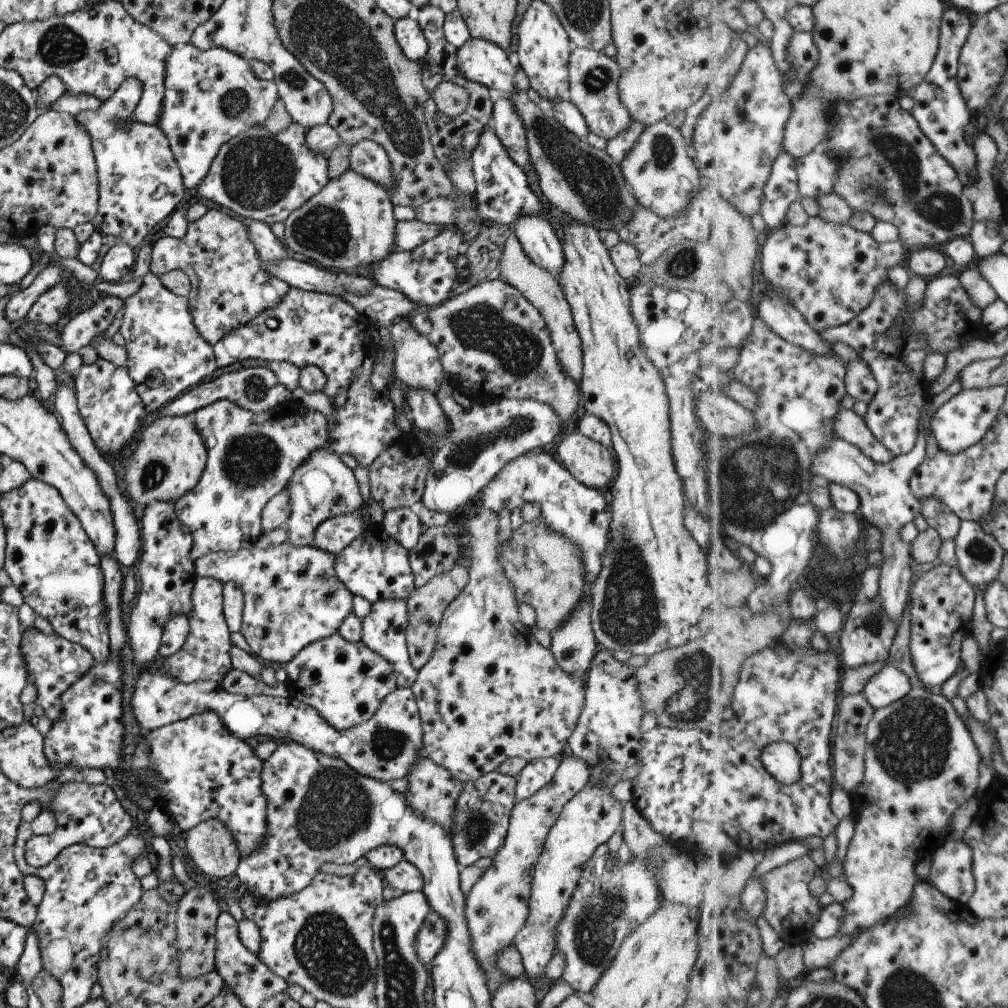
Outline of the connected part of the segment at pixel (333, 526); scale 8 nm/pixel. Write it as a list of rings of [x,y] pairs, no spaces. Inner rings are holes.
[[[361,510],[326,519],[313,534],[313,545],[316,548],[337,555],[344,550],[357,536],[362,534],[366,524]]]

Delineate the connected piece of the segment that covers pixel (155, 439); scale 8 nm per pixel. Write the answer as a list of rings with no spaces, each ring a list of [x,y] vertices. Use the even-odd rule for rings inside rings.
[[[190,416],[157,417],[152,424],[142,428],[135,441],[134,454],[128,452],[128,463],[123,464],[124,482],[132,504],[147,506],[153,501],[176,502],[198,484],[207,463],[207,448]]]

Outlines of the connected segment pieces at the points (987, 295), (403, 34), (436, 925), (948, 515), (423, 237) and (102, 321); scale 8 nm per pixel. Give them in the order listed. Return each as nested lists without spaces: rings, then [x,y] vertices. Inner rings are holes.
[[[970,265],[961,270],[960,281],[972,295],[973,301],[984,310],[1001,298],[998,291],[984,276],[979,265]]]
[[[404,17],[395,21],[393,29],[396,40],[406,55],[406,58],[409,58],[415,63],[422,60],[428,50],[428,43],[419,24],[409,17]]]
[[[429,912],[417,934],[416,954],[420,962],[430,964],[446,938],[447,926],[439,914]]]
[[[938,497],[923,500],[922,513],[928,522],[946,539],[956,539],[963,527],[963,520]]]
[[[418,219],[397,221],[395,226],[395,250],[411,251],[435,237],[446,227],[429,225]]]
[[[97,295],[91,308],[76,314],[62,328],[61,349],[69,354],[90,345],[94,337],[102,335],[114,322],[118,310],[123,308],[125,301],[114,295]]]

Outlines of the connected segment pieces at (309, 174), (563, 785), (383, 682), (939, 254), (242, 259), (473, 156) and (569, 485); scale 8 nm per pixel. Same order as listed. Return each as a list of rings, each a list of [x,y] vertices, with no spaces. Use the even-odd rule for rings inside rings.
[[[292,121],[284,130],[274,134],[270,132],[264,124],[250,126],[246,132],[238,134],[238,136],[232,137],[222,148],[219,150],[217,157],[212,161],[211,169],[208,174],[204,177],[204,180],[197,186],[197,192],[200,194],[204,200],[210,200],[222,208],[228,208],[232,210],[234,214],[238,216],[244,216],[244,218],[250,218],[253,221],[260,221],[268,224],[268,226],[274,224],[275,222],[285,222],[285,220],[292,214],[293,210],[299,209],[309,198],[312,198],[315,194],[318,194],[320,190],[327,185],[329,181],[328,176],[328,159],[322,153],[315,153],[308,145],[305,137],[307,136],[308,128],[304,125],[295,123]]]
[[[560,758],[552,780],[537,793],[517,802],[509,816],[509,827],[502,846],[492,858],[490,868],[466,895],[465,915],[472,937],[472,948],[480,966],[487,974],[490,992],[494,992],[507,977],[496,968],[495,956],[513,942],[528,920],[529,900],[535,864],[544,852],[550,829],[556,824],[564,805],[570,802],[589,781],[590,768],[583,758]]]
[[[336,632],[304,647],[287,662],[286,684],[306,696],[305,705],[312,706],[337,731],[351,729],[374,716],[382,701],[397,689],[395,668],[387,658],[376,654],[364,641],[350,642]]]
[[[924,247],[910,251],[907,266],[916,275],[936,279],[946,270],[948,260],[942,248]]]
[[[214,208],[197,221],[189,223],[182,239],[164,237],[152,244],[150,272],[158,276],[174,269],[183,270],[191,280],[191,292],[188,296],[189,309],[193,323],[200,336],[214,346],[225,334],[247,325],[264,310],[276,306],[289,291],[289,284],[271,275],[264,267],[259,252],[247,233],[247,226]]]
[[[488,126],[482,131],[476,148],[470,153],[470,159],[477,186],[474,198],[479,215],[478,223],[511,226],[520,215],[539,214],[543,216],[542,204],[530,189],[524,169],[510,158],[492,126]]]
[[[542,449],[531,450],[507,462],[481,491],[481,508],[494,512],[502,508],[513,511],[527,502],[537,502],[545,523],[580,546],[589,590],[600,572],[602,555],[608,542],[611,512],[604,492],[578,482],[565,466]]]

